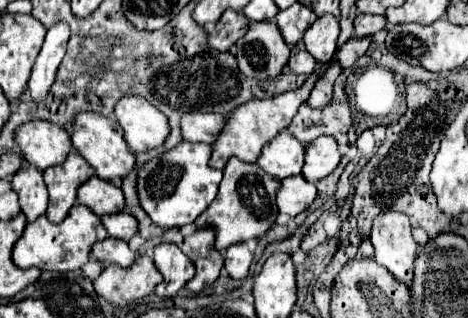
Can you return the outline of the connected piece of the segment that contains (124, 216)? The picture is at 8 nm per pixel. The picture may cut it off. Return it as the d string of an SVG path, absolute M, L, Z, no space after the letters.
M119 211L115 215L105 215L105 217L101 217L101 221L103 221L103 227L107 229L107 233L115 239L129 241L137 233L137 219L133 215L129 215L127 211Z

